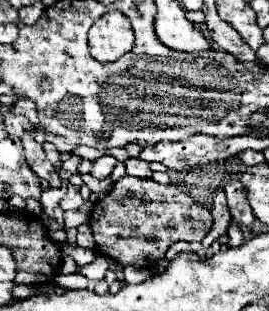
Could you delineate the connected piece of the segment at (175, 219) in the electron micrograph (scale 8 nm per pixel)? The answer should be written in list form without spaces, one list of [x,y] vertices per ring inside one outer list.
[[[121,177],[113,189],[97,201],[91,221],[97,251],[111,257],[119,265],[151,267],[165,257],[165,251],[175,241],[201,241],[211,229],[211,213],[193,203],[177,185],[159,185],[153,179]]]

